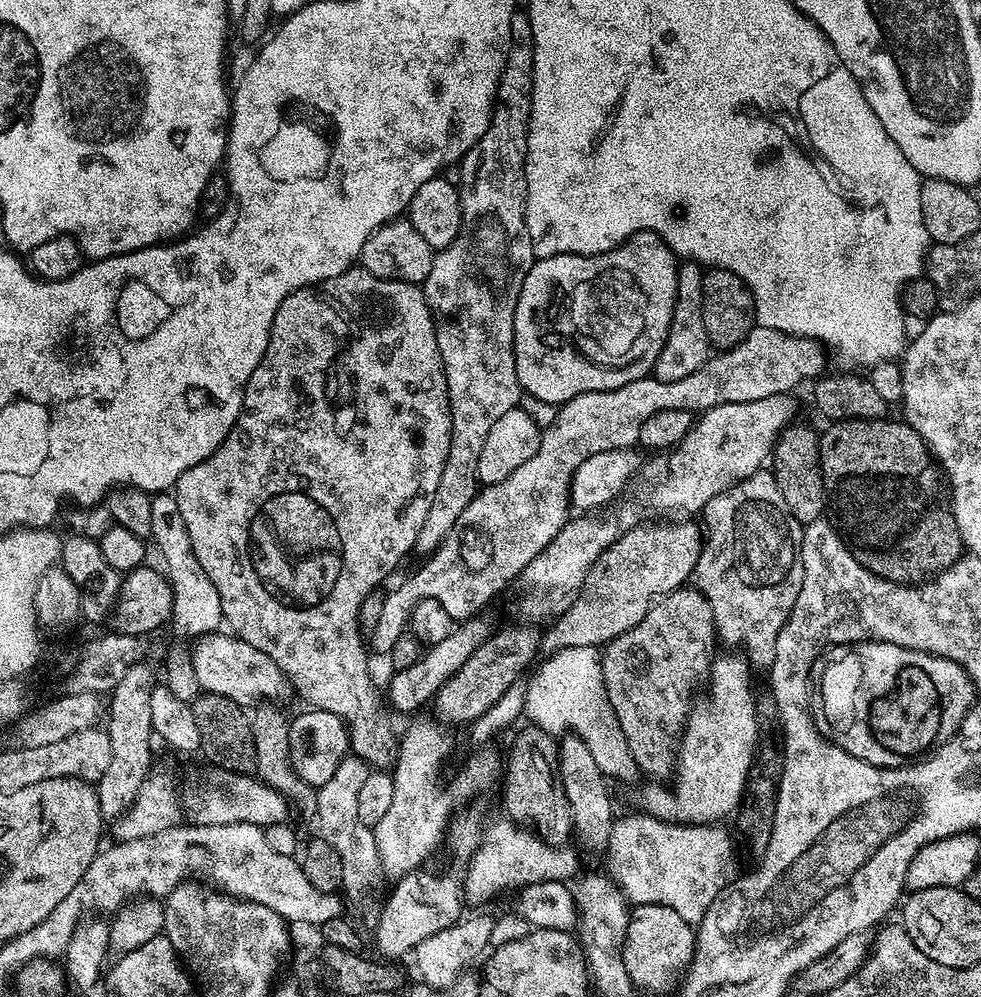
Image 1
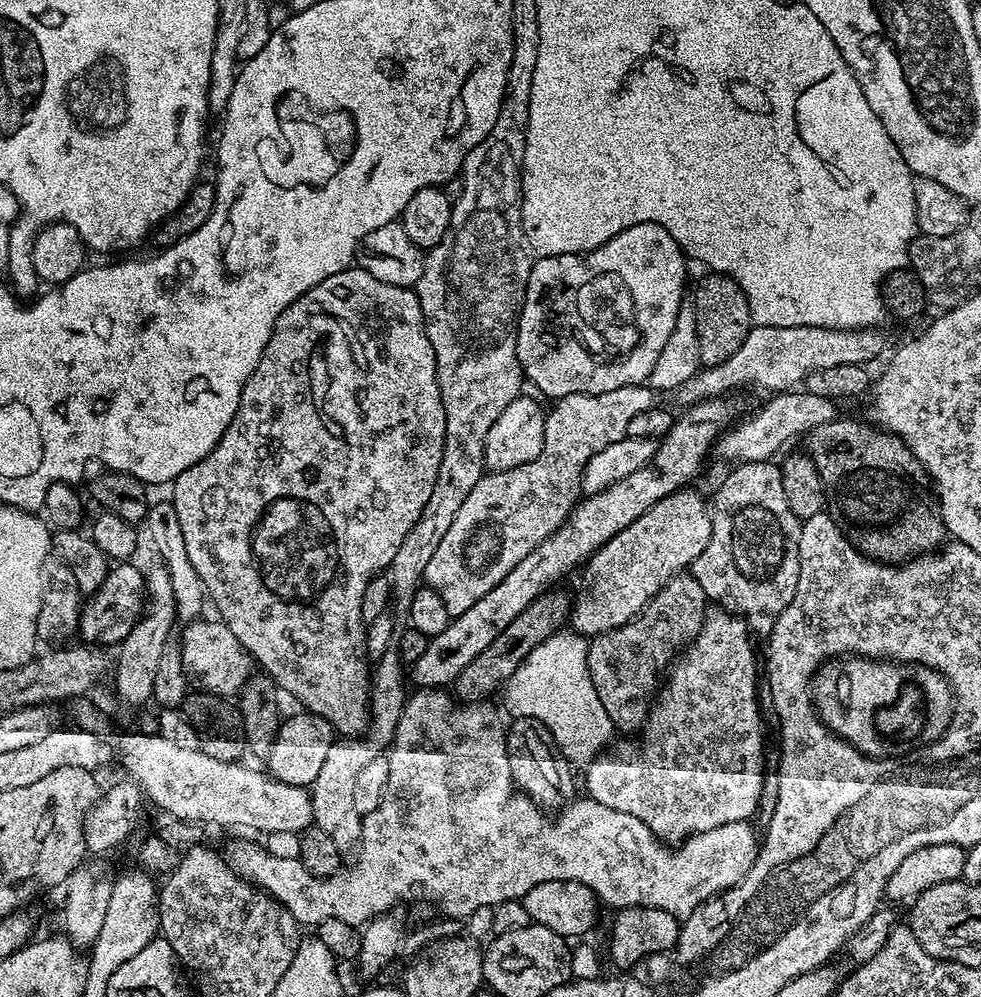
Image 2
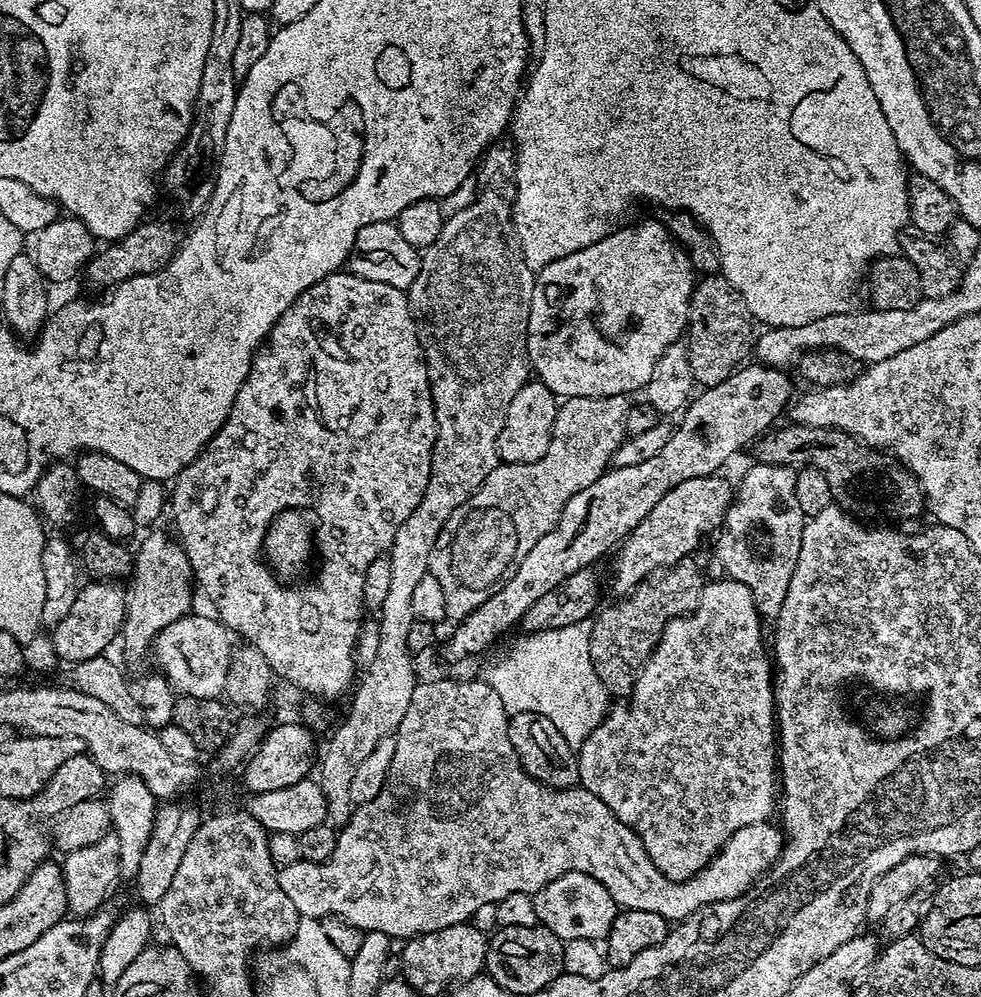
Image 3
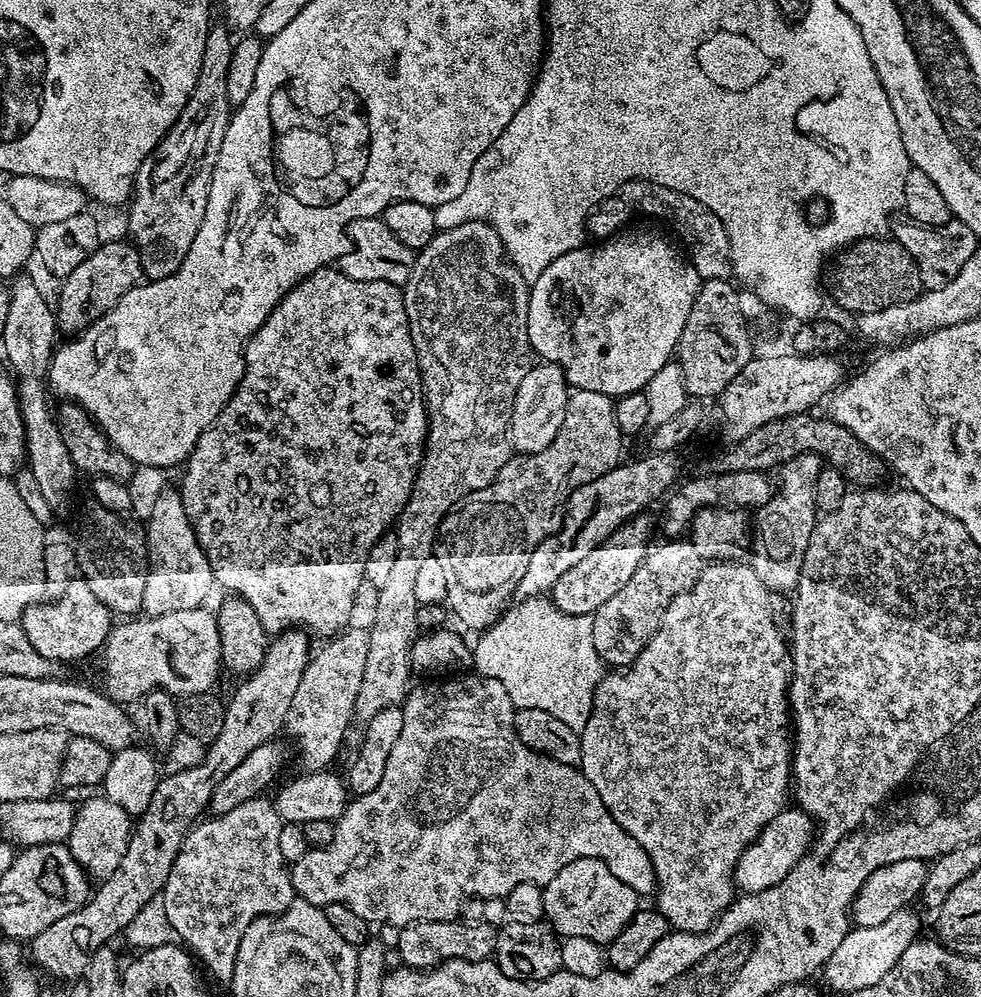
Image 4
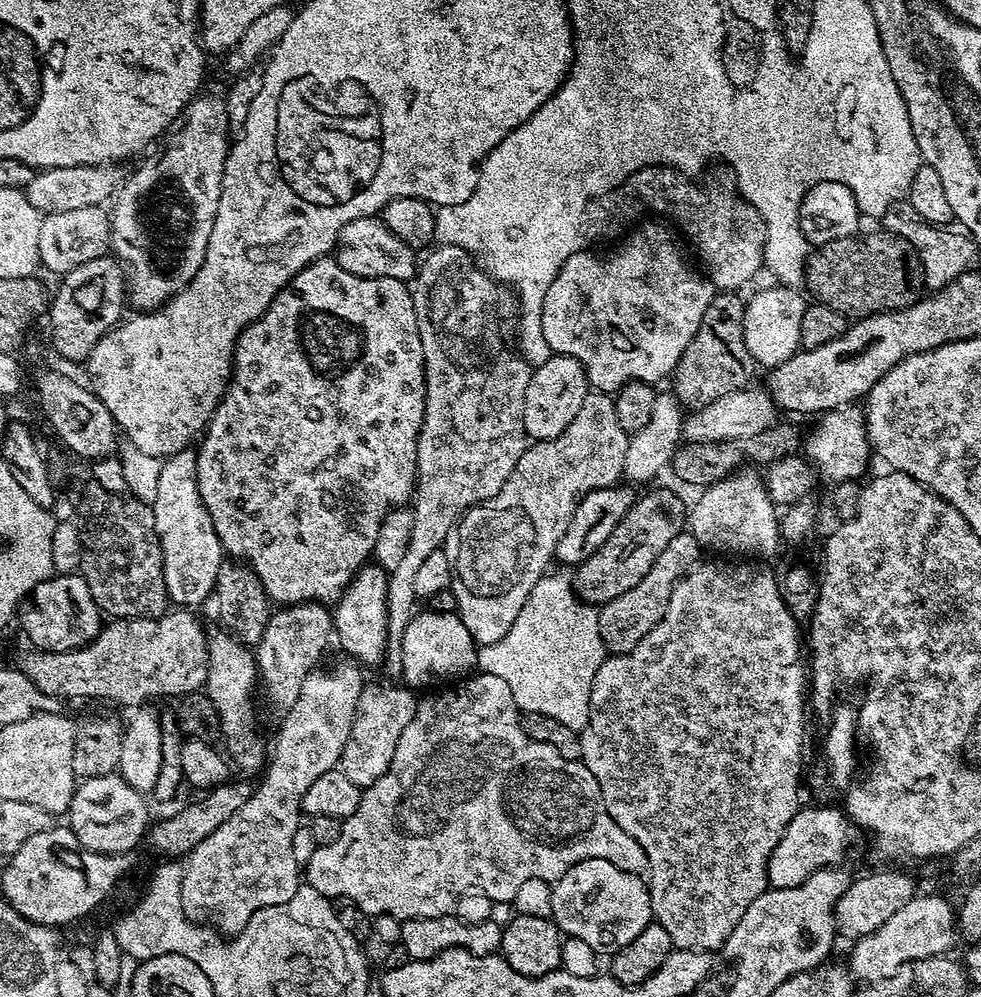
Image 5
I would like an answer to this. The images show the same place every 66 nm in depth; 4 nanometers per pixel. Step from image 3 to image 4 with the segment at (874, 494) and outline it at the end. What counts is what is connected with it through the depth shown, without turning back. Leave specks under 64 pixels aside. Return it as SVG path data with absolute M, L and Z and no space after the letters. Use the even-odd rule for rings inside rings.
M803 412L786 418L774 418L774 422L766 422L766 426L758 426L758 430L750 430L750 434L729 443L727 445L729 448L724 448L717 456L710 457L705 462L703 471L708 474L732 471L756 471L768 474L771 473L771 468L779 469L791 459L812 453L820 456L829 469L830 467L837 468L852 483L849 485L855 486L857 489L879 485L883 481L880 479L883 478L884 472L886 473L884 461L875 456L862 442L858 442L858 438L854 438L854 434L850 434L850 430L846 430L841 424L836 424L823 415L820 415L821 417L816 415Z

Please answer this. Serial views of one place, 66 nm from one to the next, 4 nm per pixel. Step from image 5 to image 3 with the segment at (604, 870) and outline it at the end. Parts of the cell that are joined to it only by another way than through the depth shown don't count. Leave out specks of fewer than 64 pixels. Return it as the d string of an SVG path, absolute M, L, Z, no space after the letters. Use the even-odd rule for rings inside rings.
M567 872L535 893L534 910L540 925L548 928L560 940L567 942L586 939L600 942L611 930L618 906L610 890L606 890L606 886L598 882L598 878L585 872Z

